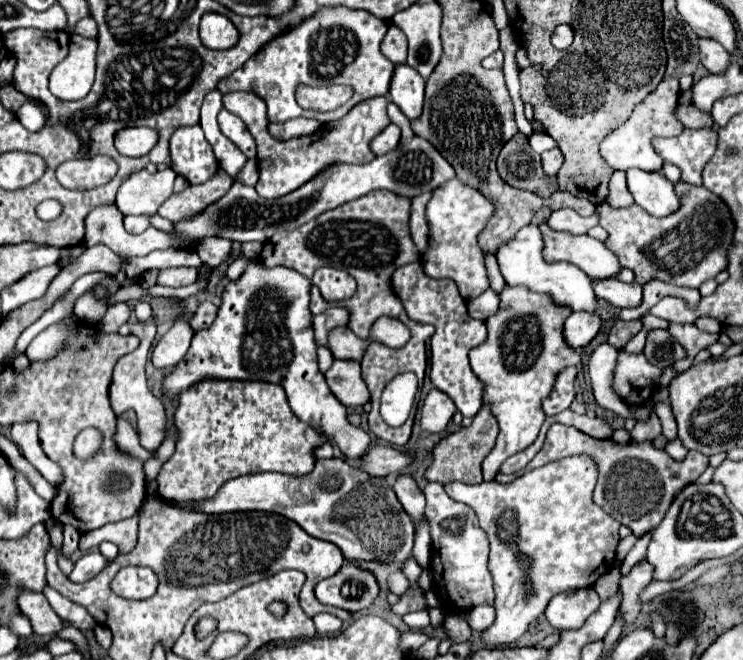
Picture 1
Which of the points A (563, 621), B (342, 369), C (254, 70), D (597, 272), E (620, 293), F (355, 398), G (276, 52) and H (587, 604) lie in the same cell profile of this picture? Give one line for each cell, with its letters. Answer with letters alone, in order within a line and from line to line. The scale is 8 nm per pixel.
A H
B F
C G
D
E

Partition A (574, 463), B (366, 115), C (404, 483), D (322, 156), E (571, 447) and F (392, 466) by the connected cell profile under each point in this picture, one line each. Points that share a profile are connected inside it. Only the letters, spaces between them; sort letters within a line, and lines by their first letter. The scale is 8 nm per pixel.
A
B D
C
E
F

